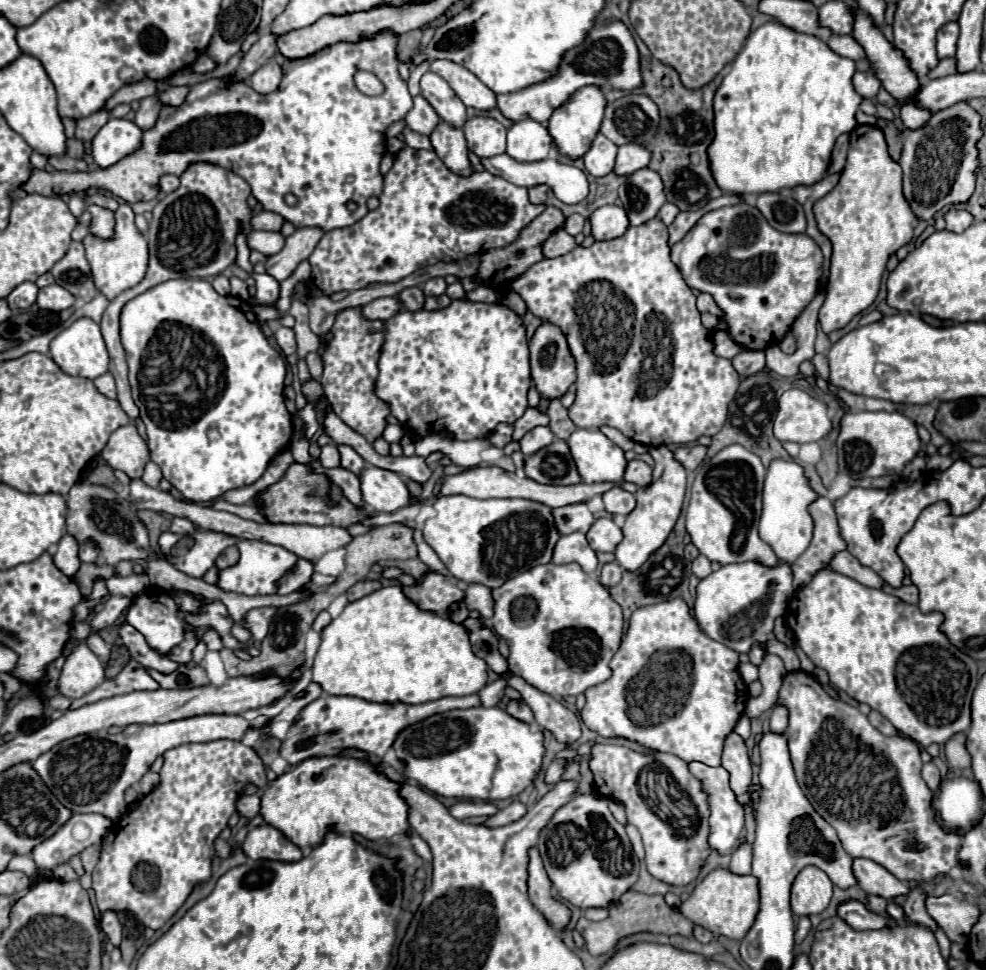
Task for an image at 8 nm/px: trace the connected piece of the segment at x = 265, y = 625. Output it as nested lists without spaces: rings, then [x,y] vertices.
[[[260,607],[260,609],[252,609],[250,613],[246,613],[244,627],[252,631],[252,641],[256,645],[262,641],[262,637],[266,637],[274,613],[276,613],[276,607]]]

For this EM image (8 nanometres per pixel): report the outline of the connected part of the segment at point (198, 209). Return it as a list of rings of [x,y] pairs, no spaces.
[[[196,163],[190,165],[186,173],[180,177],[180,187],[174,193],[166,195],[162,201],[158,201],[158,205],[154,207],[152,221],[146,233],[150,245],[150,263],[146,277],[136,287],[130,287],[124,293],[120,293],[116,299],[112,299],[100,321],[102,337],[110,353],[110,373],[114,375],[118,387],[118,403],[132,421],[136,421],[140,413],[132,401],[126,353],[118,333],[120,331],[118,319],[124,303],[168,279],[180,279],[180,277],[206,279],[212,275],[220,275],[228,265],[232,265],[236,259],[234,239],[238,235],[240,223],[244,227],[244,233],[250,231],[250,217],[254,209],[250,209],[248,197],[250,197],[250,185],[236,173],[226,171],[218,165]]]

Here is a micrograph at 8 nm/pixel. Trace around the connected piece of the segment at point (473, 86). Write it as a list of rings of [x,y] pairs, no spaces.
[[[432,61],[430,71],[444,77],[466,107],[476,107],[482,111],[496,107],[496,95],[464,65],[454,61]]]

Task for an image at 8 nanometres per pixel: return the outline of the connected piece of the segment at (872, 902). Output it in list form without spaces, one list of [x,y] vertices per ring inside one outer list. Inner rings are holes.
[[[876,895],[868,897],[868,909],[882,915],[882,917],[886,917],[886,919],[890,919],[890,915],[886,913],[886,905],[888,905],[888,901],[884,897],[876,897]]]

